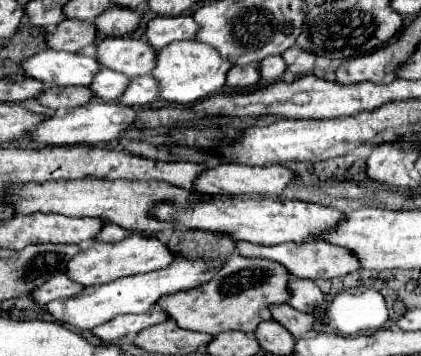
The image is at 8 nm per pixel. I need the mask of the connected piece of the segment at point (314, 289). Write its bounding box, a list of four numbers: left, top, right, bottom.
[288,279,324,313]

